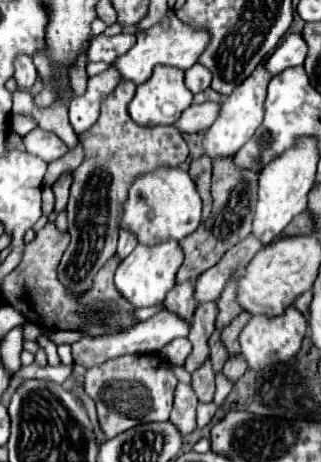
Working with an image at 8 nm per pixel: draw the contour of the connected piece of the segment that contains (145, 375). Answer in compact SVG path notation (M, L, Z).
M157 352L129 354L113 358L101 366L89 368L85 372L83 388L85 394L97 404L99 426L107 438L147 422L165 422L173 410L173 392L177 378L173 374L175 364Z

